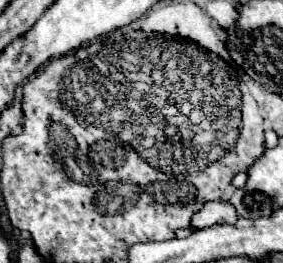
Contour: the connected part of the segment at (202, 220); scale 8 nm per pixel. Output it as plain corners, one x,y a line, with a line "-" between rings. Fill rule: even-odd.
209,201
201,211
197,211
197,215
193,215
189,227
205,229
205,227
213,227
221,223
235,223
235,221
237,221
237,213
233,205
229,205
227,201

